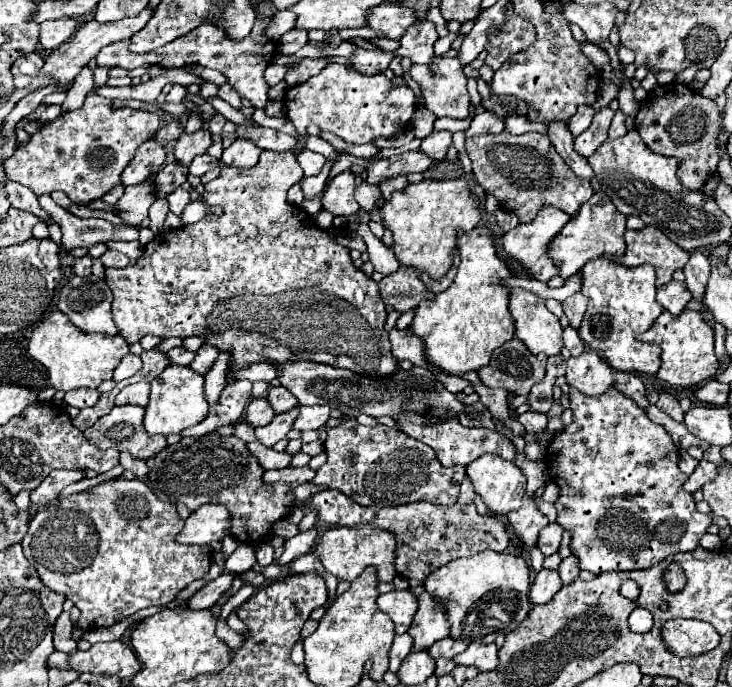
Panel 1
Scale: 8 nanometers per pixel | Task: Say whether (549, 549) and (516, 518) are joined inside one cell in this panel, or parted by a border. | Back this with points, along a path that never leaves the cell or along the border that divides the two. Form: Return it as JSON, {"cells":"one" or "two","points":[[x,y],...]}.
{"cells":"two","points":[[537,545],[539,533],[543,530],[543,527],[546,527],[550,522]]}

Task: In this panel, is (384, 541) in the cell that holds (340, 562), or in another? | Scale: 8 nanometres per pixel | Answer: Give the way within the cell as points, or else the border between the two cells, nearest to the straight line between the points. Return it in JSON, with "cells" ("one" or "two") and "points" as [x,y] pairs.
{"cells":"one","points":[[361,552]]}

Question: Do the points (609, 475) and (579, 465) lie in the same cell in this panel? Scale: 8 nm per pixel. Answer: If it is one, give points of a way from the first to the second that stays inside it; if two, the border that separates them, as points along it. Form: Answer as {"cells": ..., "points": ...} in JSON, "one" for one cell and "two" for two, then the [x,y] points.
{"cells":"one","points":[[595,469]]}

